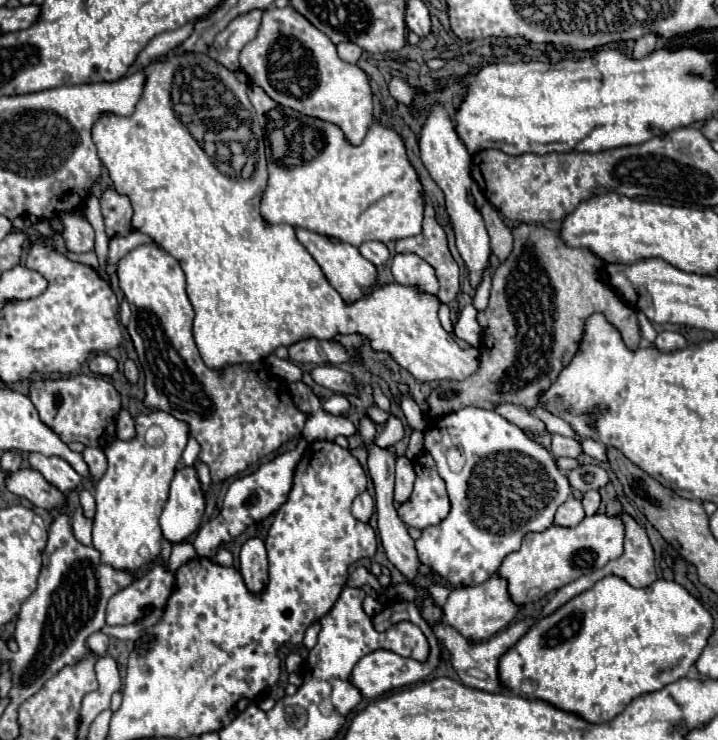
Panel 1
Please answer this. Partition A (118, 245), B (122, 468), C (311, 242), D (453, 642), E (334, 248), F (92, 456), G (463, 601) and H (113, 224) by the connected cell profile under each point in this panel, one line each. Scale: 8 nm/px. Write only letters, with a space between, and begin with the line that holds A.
A
B
C E
D
F
G
H

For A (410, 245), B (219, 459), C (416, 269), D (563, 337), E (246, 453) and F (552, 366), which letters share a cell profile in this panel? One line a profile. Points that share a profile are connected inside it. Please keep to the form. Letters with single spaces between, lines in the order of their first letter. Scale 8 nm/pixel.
A
B E
C
D F

